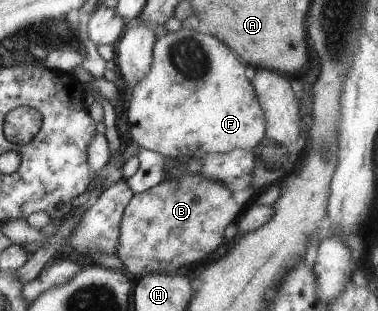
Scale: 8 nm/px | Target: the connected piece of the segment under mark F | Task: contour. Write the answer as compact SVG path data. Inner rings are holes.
M180 27L158 37L150 55L150 69L127 96L123 126L133 144L166 158L235 148L251 151L258 145L264 135L264 115L244 76L246 65L236 61L226 45L204 30Z

